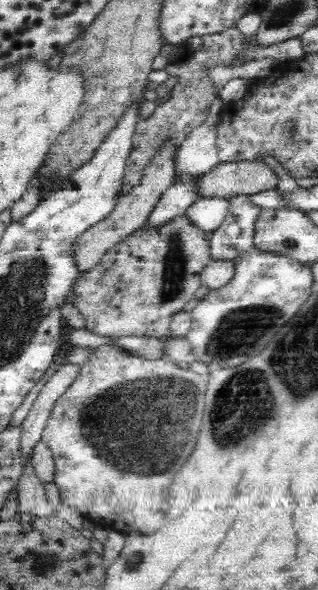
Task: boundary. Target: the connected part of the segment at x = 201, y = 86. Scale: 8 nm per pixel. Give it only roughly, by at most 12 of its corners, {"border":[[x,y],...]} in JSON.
{"border":[[234,27],[179,42],[164,56],[176,78],[165,104],[136,122],[122,195],[162,146],[175,156],[219,91],[206,69],[242,66]]}

